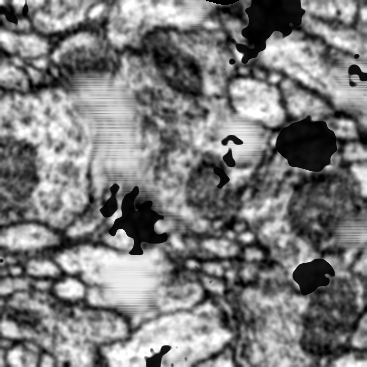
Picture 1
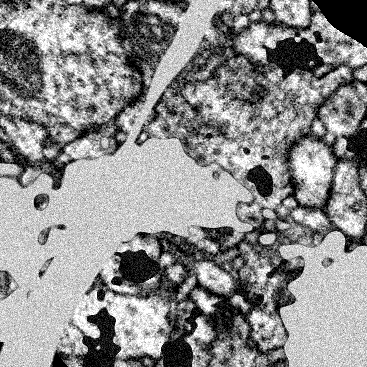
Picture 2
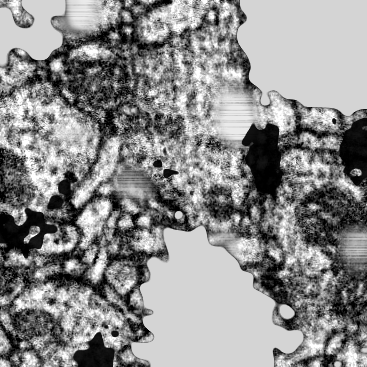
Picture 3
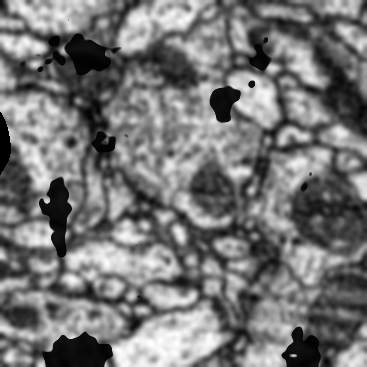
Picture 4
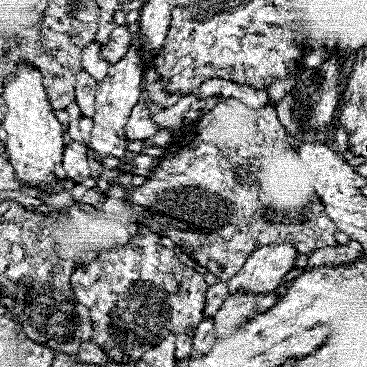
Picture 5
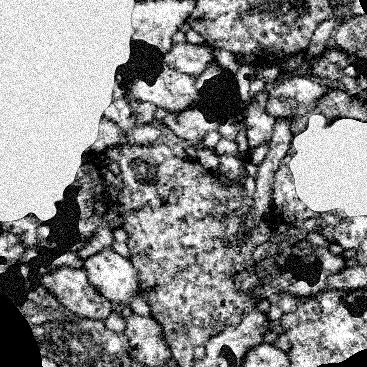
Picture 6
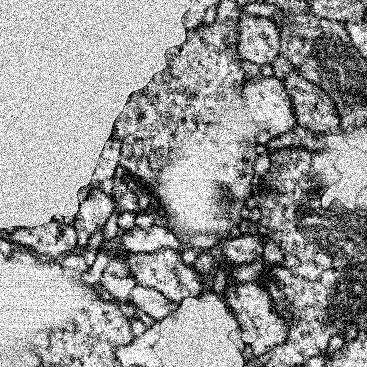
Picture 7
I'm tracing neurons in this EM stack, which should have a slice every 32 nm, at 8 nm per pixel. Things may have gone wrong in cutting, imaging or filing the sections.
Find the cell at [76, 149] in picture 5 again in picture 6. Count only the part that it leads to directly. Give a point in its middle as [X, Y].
[193, 59]

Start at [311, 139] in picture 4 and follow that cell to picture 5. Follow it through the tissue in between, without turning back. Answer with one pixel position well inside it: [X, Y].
[213, 296]

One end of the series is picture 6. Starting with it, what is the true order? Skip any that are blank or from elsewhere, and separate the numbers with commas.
6, 3, 7, 2, 4, 1, 5

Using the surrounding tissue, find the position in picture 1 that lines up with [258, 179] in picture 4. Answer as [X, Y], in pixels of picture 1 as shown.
[257, 180]

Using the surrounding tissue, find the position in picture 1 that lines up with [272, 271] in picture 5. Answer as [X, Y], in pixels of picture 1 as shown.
[256, 92]

